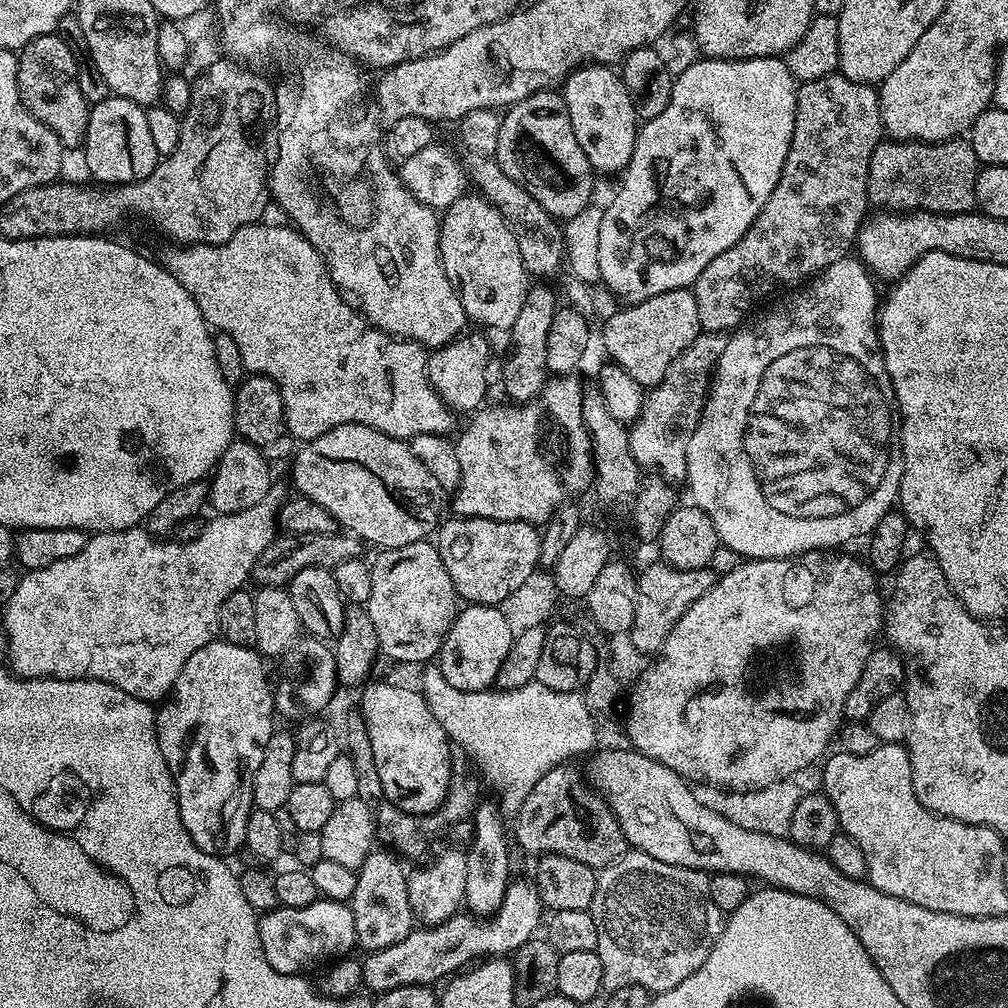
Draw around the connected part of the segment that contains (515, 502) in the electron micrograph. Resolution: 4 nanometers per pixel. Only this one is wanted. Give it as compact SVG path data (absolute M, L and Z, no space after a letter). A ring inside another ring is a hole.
M556 374L553 375L551 379L547 381L547 383L545 383L544 388L540 392L540 395L537 396L534 400L521 403L519 406L508 406L512 408L485 407L483 410L477 411L475 415L471 417L473 420L469 422L468 429L466 429L465 432L461 434L460 440L457 439L455 441L458 462L462 466L462 478L460 479L460 485L456 488L454 495L451 497L451 500L453 499L452 508L454 511L456 511L453 513L455 513L457 517L477 516L478 518L486 518L487 520L521 520L526 524L540 526L548 521L554 513L556 513L557 508L559 508L561 504L565 503L565 501L567 501L569 498L575 497L572 496L575 494L575 492L582 491L583 488L587 486L587 484L589 487L589 485L591 485L594 480L594 465L592 463L592 439L588 433L588 428L586 425L584 425L584 419L582 418L582 398L584 397L585 391L585 385L580 385L580 380L578 377L576 377L576 374ZM532 428L536 428L536 430L560 428L560 430L572 432L570 436L564 436L564 438L566 438L566 442L570 442L570 440L572 440L572 436L574 436L574 440L572 440L572 442L574 442L574 444L572 444L572 456L570 456L568 460L564 460L564 462L556 464L556 466L550 466L550 478L548 478L546 470L542 470L542 462L540 462L540 460L536 460L536 452L530 448L530 444L532 444ZM564 464L574 464L576 468L572 466L572 470L568 468L568 474L560 474L560 472L564 472L564 470L566 470L566 468L564 468Z

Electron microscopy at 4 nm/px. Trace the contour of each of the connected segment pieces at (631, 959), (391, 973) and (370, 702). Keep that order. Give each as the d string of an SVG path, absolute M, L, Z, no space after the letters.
M629 850L613 864L599 869L590 911L594 926L598 926L596 953L598 958L602 958L604 988L611 990L637 984L652 994L670 990L678 986L678 982L695 975L707 962L710 950L716 945L720 930L726 923L718 906L714 906L714 898L710 898L709 873L699 868L658 862L658 858L639 850Z
M509 883L500 907L491 913L489 920L492 921L489 924L479 926L476 921L471 920L474 919L471 915L468 917L464 916L465 914L457 914L441 924L417 927L409 936L402 938L402 942L394 942L394 946L367 953L362 960L363 987L369 988L372 994L379 994L386 990L396 990L398 986L435 985L435 980L443 981L451 977L461 967L460 963L469 963L467 960L480 944L480 933L488 938L496 936L500 940L501 950L504 951L501 953L515 953L516 949L537 935L536 927L539 924L541 927L545 912L544 904L540 900L540 891L535 883Z
M365 683L359 693L358 712L368 727L383 799L395 801L401 811L417 818L435 813L447 798L451 780L452 755L448 733L438 718L434 718L419 691L411 692L396 684L372 683Z

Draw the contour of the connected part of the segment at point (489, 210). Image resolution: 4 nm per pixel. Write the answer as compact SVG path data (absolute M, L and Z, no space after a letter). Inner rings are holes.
M461 194L443 213L439 225L440 261L460 295L465 317L488 328L510 330L530 287L513 225L507 224L495 206L476 194Z

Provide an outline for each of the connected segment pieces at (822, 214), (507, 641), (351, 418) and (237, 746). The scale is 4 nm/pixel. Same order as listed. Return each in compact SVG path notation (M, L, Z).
M839 74L805 80L797 87L790 150L774 190L746 232L711 260L691 285L690 291L698 306L698 322L704 332L727 333L739 329L745 323L744 315L763 296L770 295L783 284L798 283L803 276L815 277L849 255L850 241L862 218L860 203L865 203L868 191L870 158L878 143L876 131L879 133L881 128L875 87L855 84Z
M468 604L457 611L456 619L448 627L438 653L440 673L458 690L482 692L496 683L502 662L512 645L514 631L506 622L499 607L491 604Z
M257 222L254 224L247 224L242 230L238 230L233 236L229 238L224 244L194 244L191 246L172 246L176 248L172 248L168 252L168 257L165 260L162 260L163 267L168 269L169 274L173 276L174 279L177 280L178 283L184 287L186 290L186 294L190 294L194 298L194 302L200 305L200 312L204 316L205 320L208 321L209 325L217 333L223 334L225 336L229 336L233 342L238 346L238 354L242 354L242 362L244 363L245 369L249 373L259 374L262 376L268 376L270 379L275 382L278 387L280 387L280 393L282 394L282 402L284 403L284 422L286 425L286 432L289 437L297 436L300 439L300 442L307 442L313 440L314 438L318 438L322 434L326 434L329 432L331 428L337 428L338 426L342 426L343 424L361 424L362 426L370 426L374 430L378 430L379 432L385 432L387 436L399 436L401 438L411 438L417 436L418 434L430 434L433 432L434 434L438 434L439 436L443 436L445 434L451 433L452 428L452 416L454 416L453 409L449 408L447 404L441 400L440 396L436 393L435 390L432 389L432 383L428 381L428 356L426 355L425 349L421 347L419 344L412 343L411 340L401 340L397 337L390 336L386 332L381 332L379 328L368 323L367 319L345 297L342 295L339 288L336 287L336 281L332 279L331 276L328 275L328 269L320 255L319 252L316 251L316 247L310 243L309 240L304 237L303 232L297 230L295 227L287 226L288 228L283 228L280 224L264 224L265 222Z
M214 638L190 654L163 705L165 708L156 712L158 742L168 769L172 771L171 783L176 785L176 811L182 818L182 826L186 826L195 847L213 854L244 848L246 822L254 807L250 770L261 764L262 754L266 754L266 742L270 742L274 731L274 692L270 680L268 684L264 677L263 662L252 648L234 646L223 638Z

